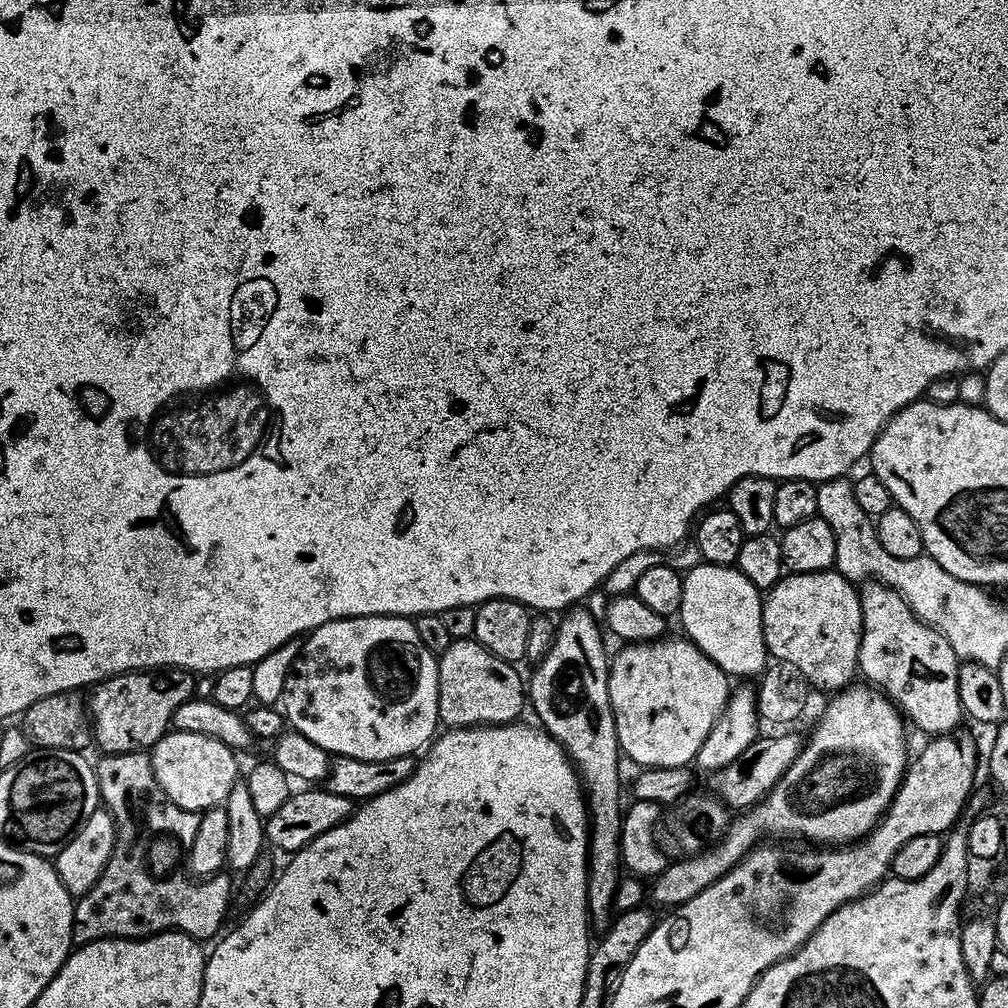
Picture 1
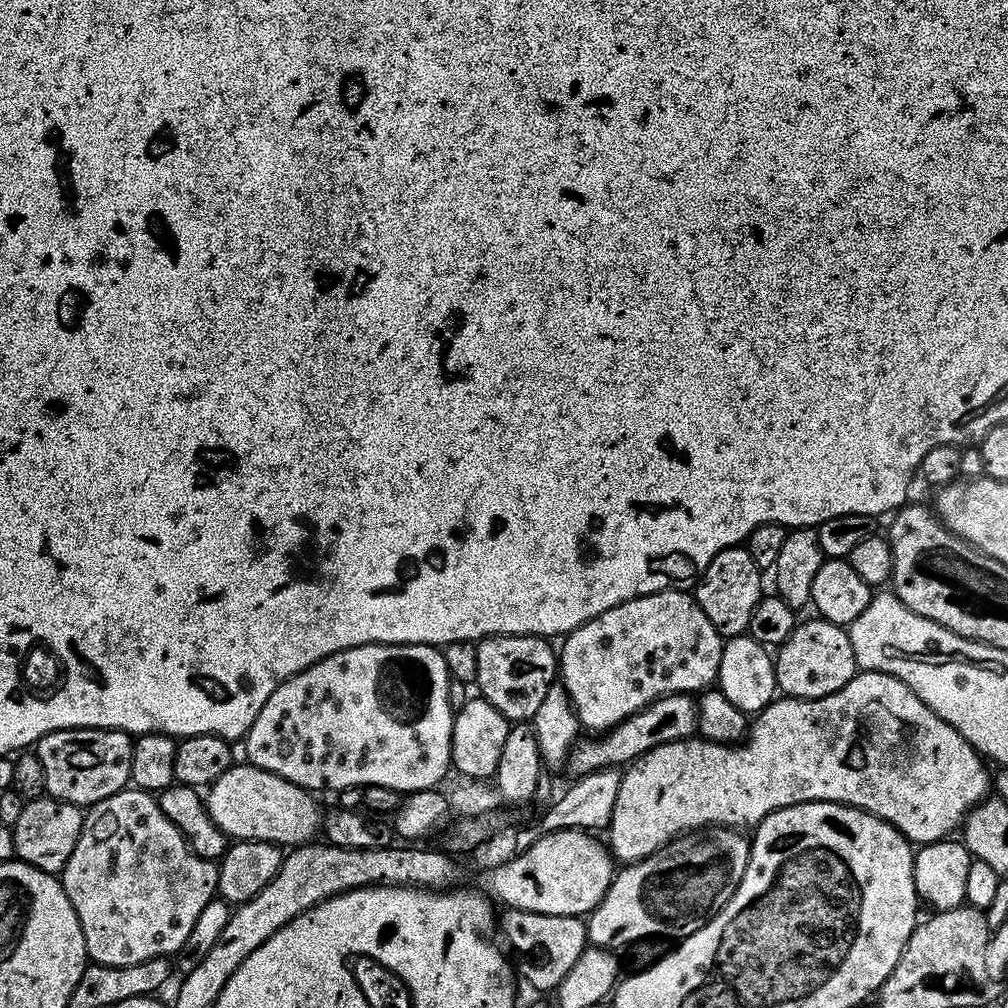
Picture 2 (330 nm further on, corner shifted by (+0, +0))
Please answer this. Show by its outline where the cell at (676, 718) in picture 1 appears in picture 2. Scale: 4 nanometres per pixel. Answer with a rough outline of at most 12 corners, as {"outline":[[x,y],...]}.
{"outline":[[910,686],[773,699],[621,775],[617,861],[829,800],[913,845],[989,795]]}

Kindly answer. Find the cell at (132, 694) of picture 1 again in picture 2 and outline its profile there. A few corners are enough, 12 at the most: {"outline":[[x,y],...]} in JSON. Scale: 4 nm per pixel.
{"outline":[[67,728],[34,745],[54,800],[91,806],[130,784],[133,737]]}

